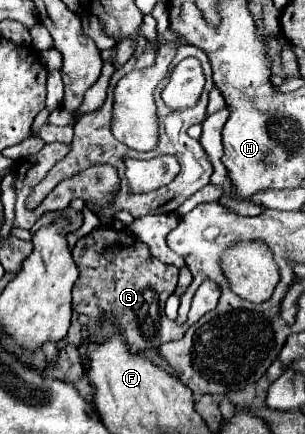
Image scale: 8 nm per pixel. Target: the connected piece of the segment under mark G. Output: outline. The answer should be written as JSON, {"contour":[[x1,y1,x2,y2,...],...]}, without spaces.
{"contour":[[99,225,89,235,81,237,77,241,77,245,73,249,73,257,75,257,77,267,81,271,79,281,73,287,73,309,77,313,85,313,89,317,113,313,115,323,123,327,123,335,125,335,127,345,131,345,131,351,135,351,135,353,155,349,167,341,183,337,183,331,187,329,187,325,177,325,175,321,167,319,167,315,163,311,167,297,175,291,179,269,155,259,151,255,149,247,141,239,137,239,129,229,115,229,115,227]]}

